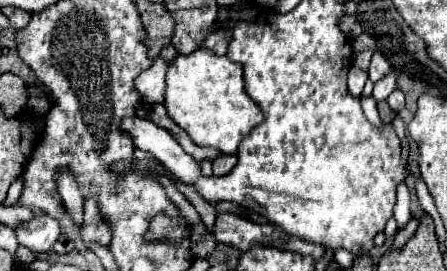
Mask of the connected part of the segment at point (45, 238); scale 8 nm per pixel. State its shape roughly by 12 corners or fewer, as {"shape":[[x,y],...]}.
{"shape":[[36,213],[26,229],[16,231],[18,243],[34,253],[50,253],[60,225]]}

